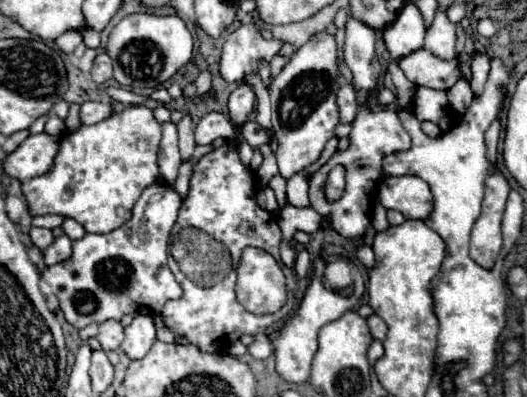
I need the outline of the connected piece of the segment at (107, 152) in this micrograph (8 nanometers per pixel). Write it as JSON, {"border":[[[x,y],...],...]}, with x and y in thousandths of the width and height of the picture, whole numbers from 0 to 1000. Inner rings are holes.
{"border":[[[275,264],[237,270],[184,315],[154,315],[131,330],[112,355],[112,385],[97,426],[40,466],[55,537],[135,547],[169,587],[207,587],[230,572],[249,547],[249,521],[271,476],[302,441],[302,355],[306,315]]]}

